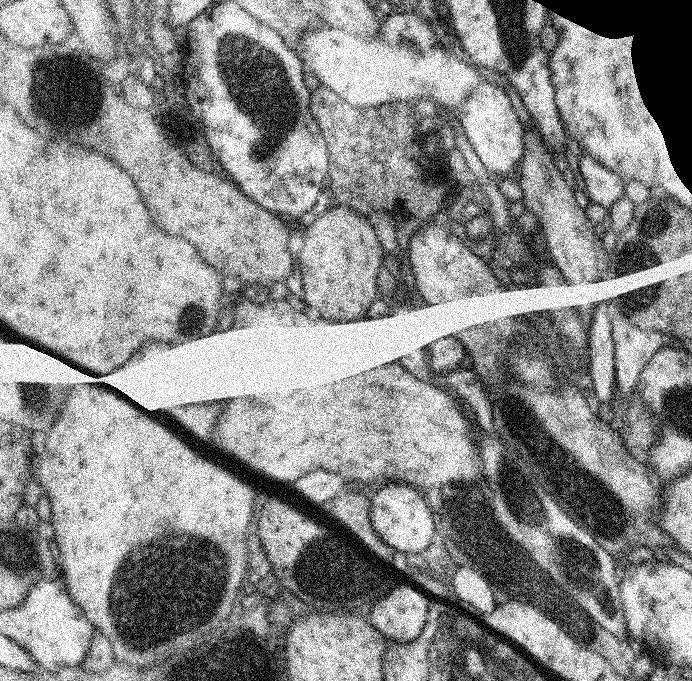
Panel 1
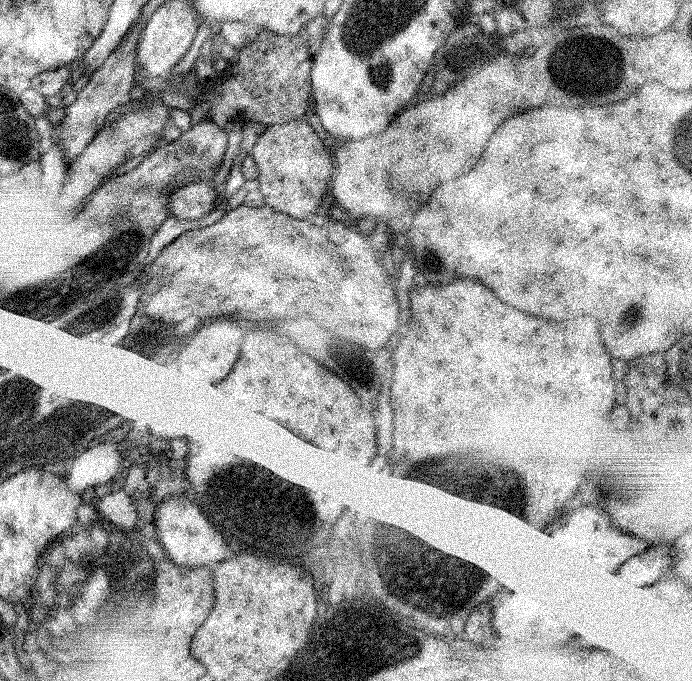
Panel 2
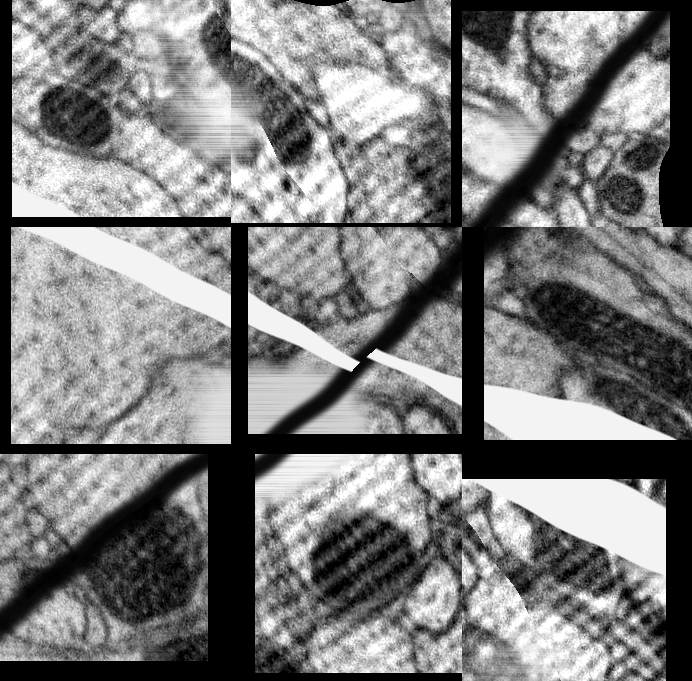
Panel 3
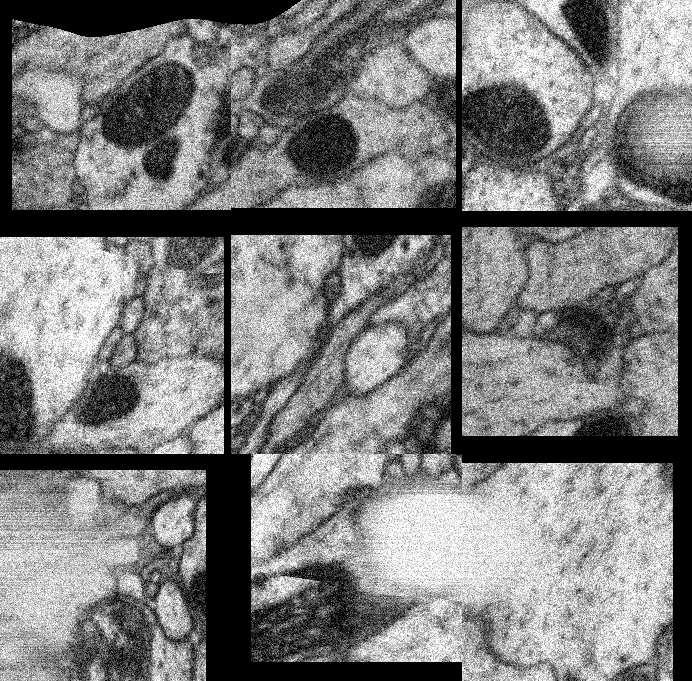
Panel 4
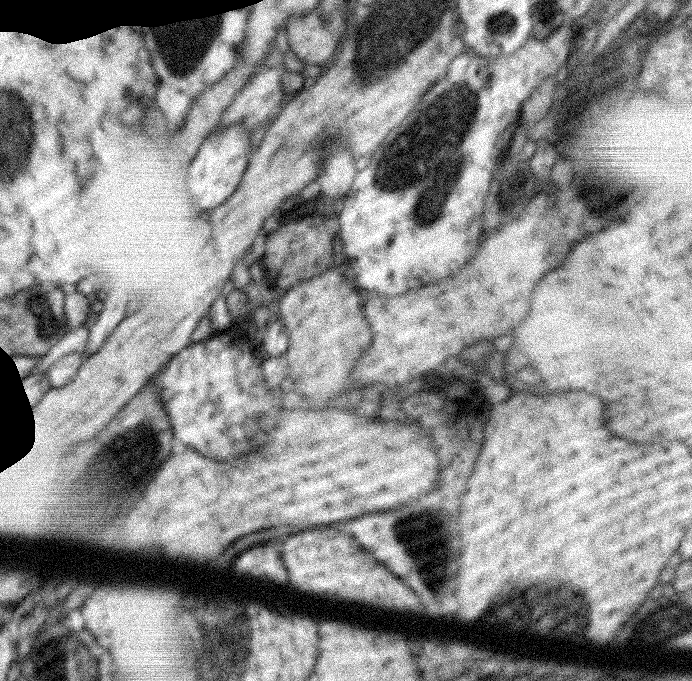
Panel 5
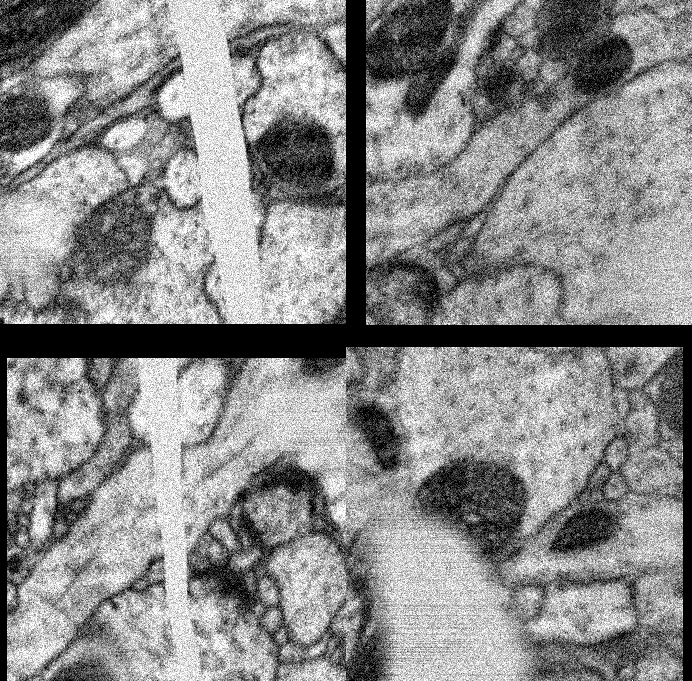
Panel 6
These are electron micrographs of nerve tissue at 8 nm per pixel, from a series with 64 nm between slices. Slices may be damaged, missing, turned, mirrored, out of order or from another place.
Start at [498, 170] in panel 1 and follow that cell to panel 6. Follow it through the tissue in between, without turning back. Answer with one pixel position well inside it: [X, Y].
[193, 409]

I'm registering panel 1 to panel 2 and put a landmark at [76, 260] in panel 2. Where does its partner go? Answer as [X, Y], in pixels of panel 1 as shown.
[562, 436]

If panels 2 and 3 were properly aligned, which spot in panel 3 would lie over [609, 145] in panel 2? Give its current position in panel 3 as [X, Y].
[58, 192]

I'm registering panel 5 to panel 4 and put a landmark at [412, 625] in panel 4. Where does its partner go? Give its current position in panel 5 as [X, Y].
[172, 477]

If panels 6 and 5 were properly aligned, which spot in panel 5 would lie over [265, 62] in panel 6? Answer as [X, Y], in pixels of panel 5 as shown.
[290, 556]

